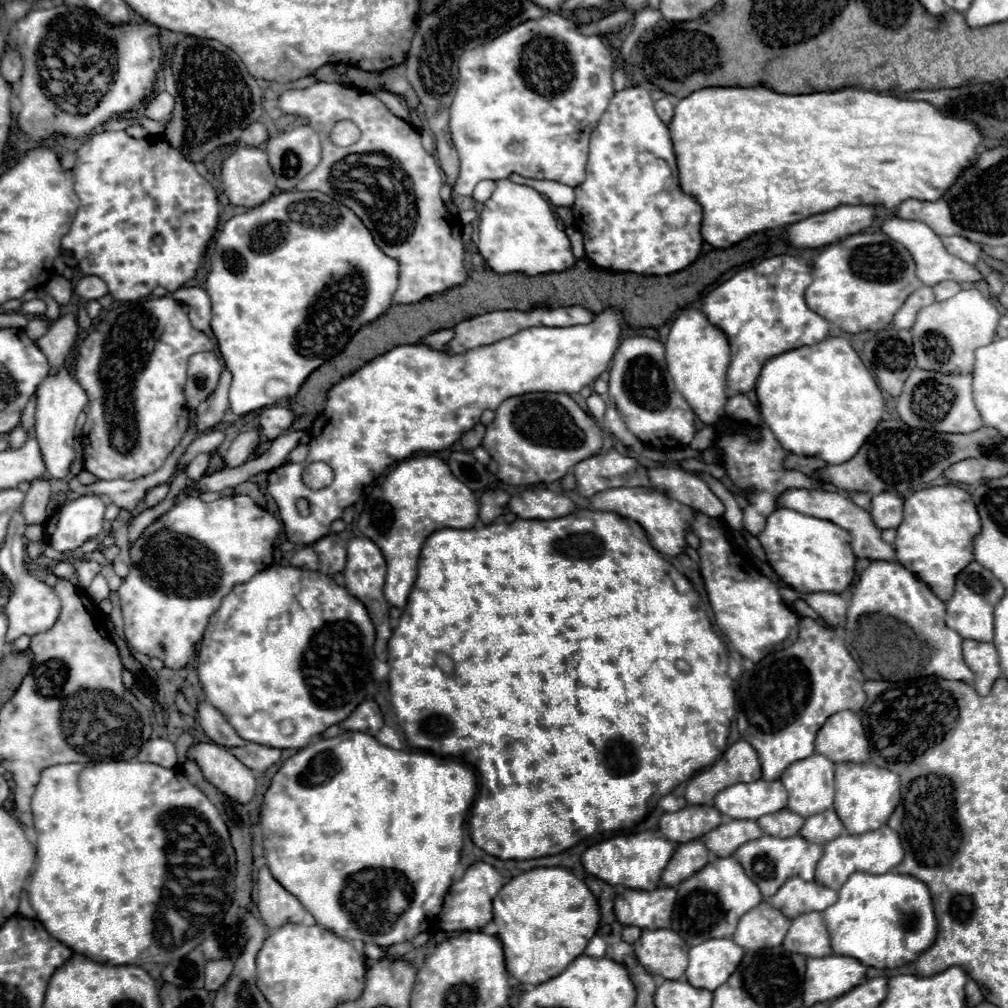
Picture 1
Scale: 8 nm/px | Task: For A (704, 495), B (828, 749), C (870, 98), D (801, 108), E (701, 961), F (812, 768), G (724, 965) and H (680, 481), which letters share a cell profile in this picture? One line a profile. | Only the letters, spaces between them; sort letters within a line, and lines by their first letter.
A H
B
C D
E G
F

